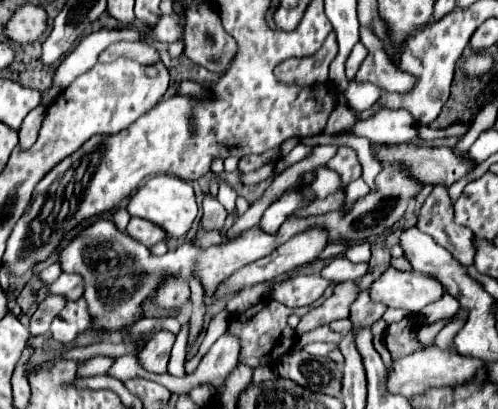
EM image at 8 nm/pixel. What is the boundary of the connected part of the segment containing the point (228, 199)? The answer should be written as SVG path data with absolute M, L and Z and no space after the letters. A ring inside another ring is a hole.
M218 179L218 185L220 185L220 191L218 191L218 201L226 207L226 211L230 215L236 217L236 209L234 209L234 203L236 203L236 191L230 187L230 183L226 179Z

